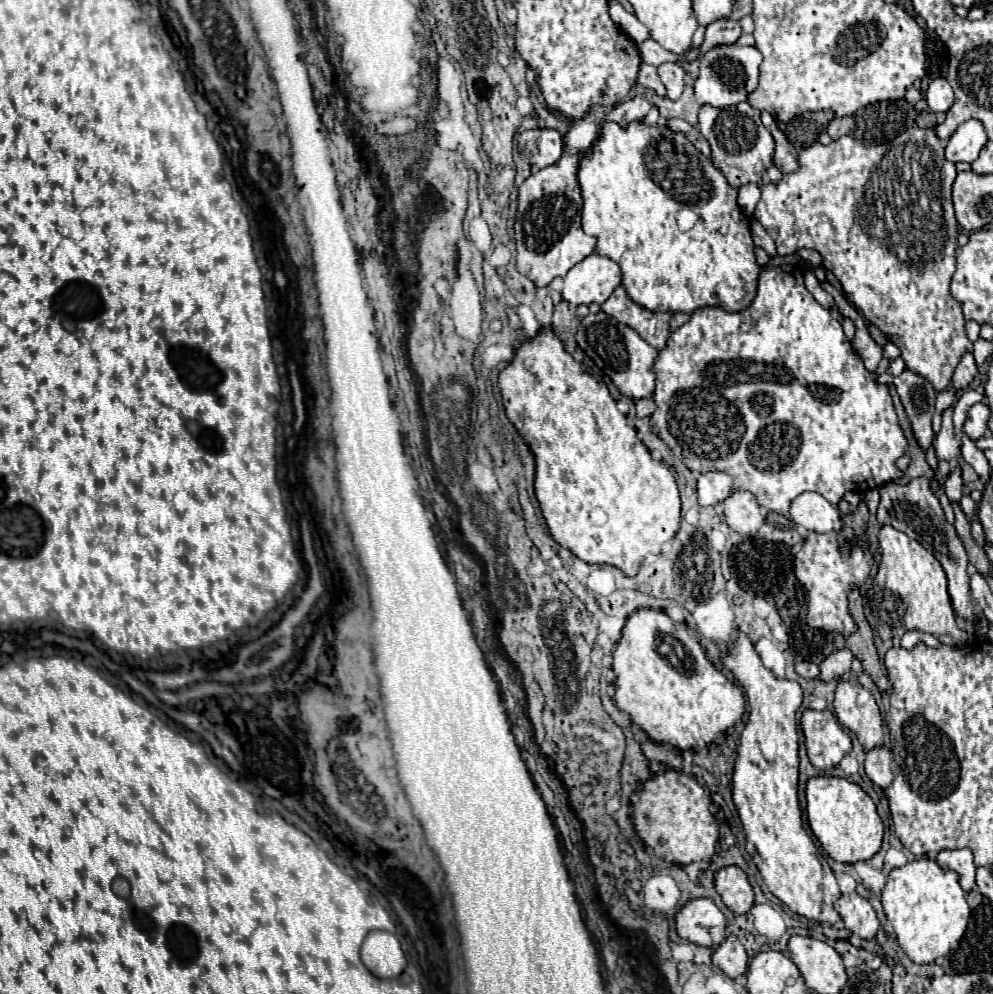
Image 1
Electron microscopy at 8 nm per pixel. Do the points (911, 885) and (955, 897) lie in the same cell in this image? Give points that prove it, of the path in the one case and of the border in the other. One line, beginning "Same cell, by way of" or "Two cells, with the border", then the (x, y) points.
Same cell, by way of (947, 896), (955, 905)

